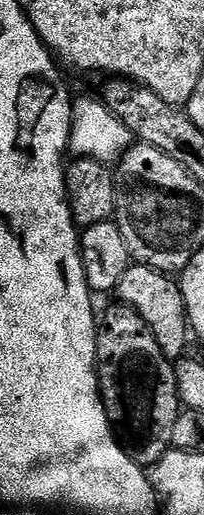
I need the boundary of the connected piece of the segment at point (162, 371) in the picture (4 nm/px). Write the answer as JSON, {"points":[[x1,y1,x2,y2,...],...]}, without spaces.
{"points":[[114,304,101,314,101,333,95,344,99,393,119,447,139,466,150,468,172,449,173,424,177,424,181,403,175,367,163,355,149,324,133,308]]}

